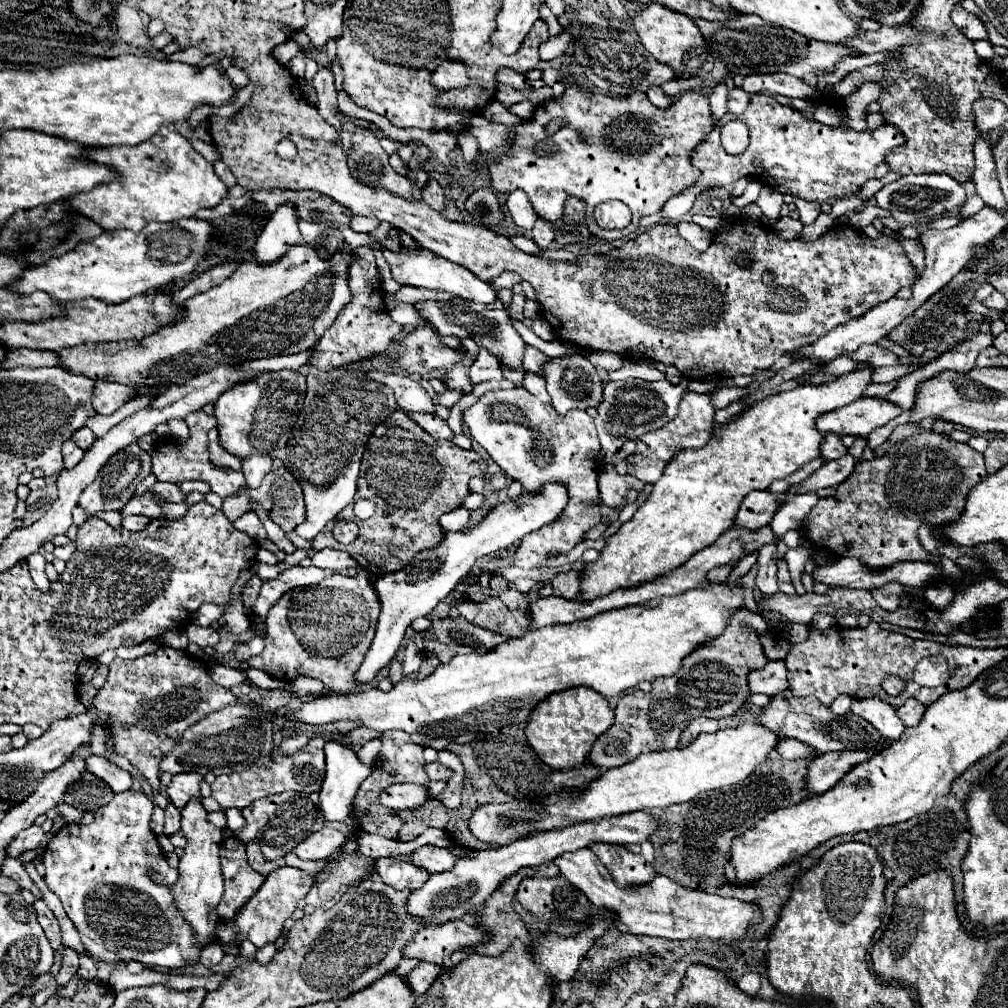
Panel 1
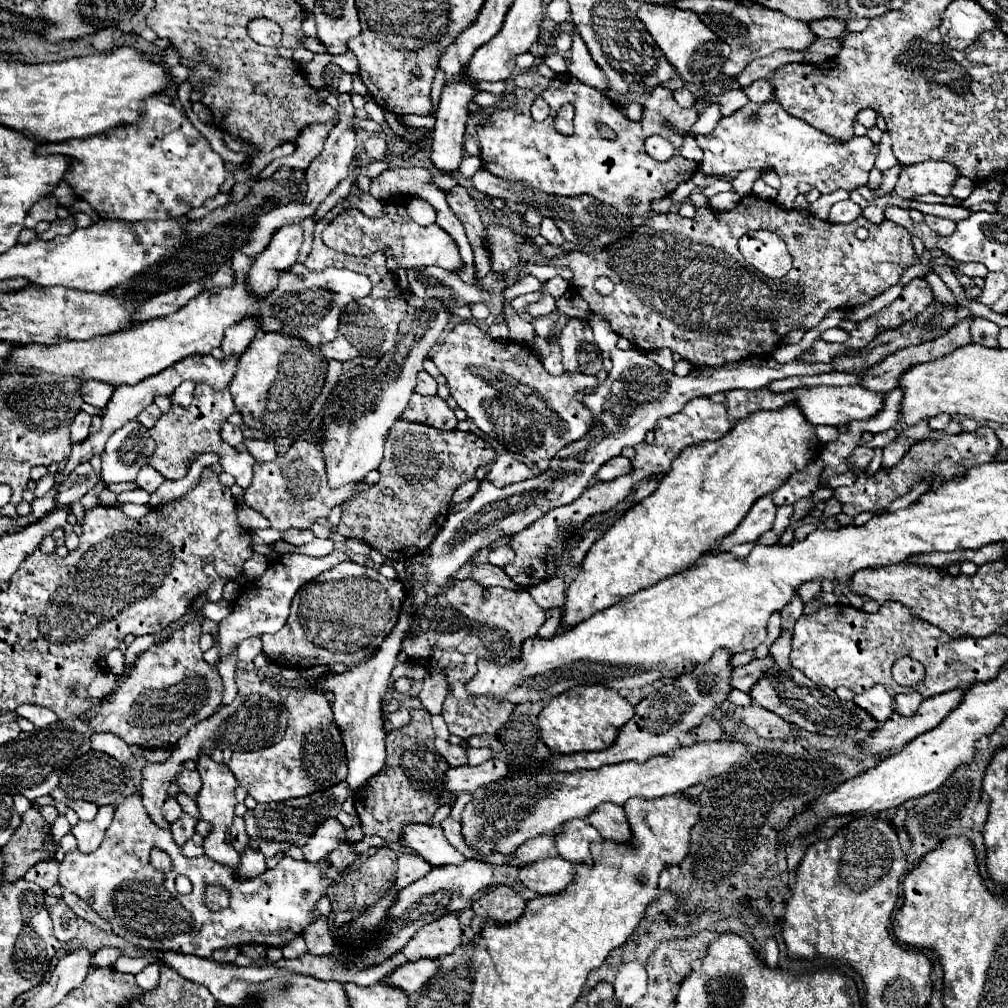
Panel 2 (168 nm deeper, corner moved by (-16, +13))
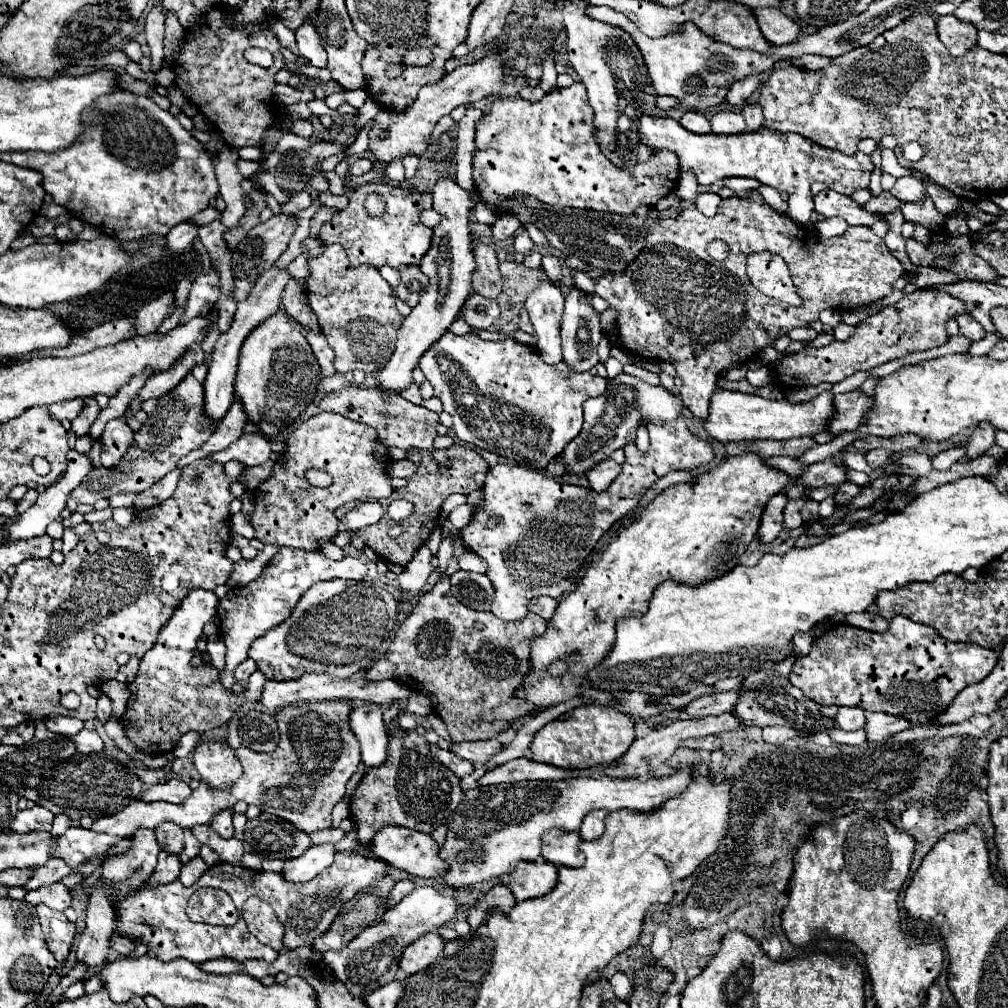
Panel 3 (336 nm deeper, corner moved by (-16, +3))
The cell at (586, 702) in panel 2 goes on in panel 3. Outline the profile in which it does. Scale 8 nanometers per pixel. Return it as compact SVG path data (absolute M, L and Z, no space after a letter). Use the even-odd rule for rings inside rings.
M582 705L558 719L546 723L530 745L532 761L548 763L560 769L588 769L620 759L634 741L634 721L608 705Z

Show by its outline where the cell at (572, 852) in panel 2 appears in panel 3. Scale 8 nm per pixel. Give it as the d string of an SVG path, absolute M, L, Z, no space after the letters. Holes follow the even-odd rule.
M548 831L544 835L544 847L542 857L548 863L554 865L566 865L566 867L580 867L582 865L582 853L578 849L580 835L576 831Z

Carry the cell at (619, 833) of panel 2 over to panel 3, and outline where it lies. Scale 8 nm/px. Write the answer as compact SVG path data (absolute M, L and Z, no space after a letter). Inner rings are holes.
M596 809L596 811L590 811L584 821L582 821L582 827L580 827L580 837L584 841L594 841L598 839L602 833L604 833L604 817L608 815L608 811L604 809Z

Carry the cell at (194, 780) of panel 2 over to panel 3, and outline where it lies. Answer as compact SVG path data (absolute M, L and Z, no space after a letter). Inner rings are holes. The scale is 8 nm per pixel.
M168 779L166 783L156 783L150 785L144 793L142 793L142 801L168 801L168 803L182 803L184 799L188 799L188 795L192 795L192 789L188 787L186 781L182 779Z

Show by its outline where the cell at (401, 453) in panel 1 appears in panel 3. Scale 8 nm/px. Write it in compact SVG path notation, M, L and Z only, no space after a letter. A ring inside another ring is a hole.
M454 445L450 449L430 449L430 451L410 449L408 459L414 461L418 469L404 489L396 489L390 495L392 501L394 499L406 499L414 505L412 515L402 521L404 533L398 539L388 537L388 529L392 527L392 521L386 517L382 521L378 521L376 525L370 525L368 529L358 531L358 535L362 535L362 539L364 539L364 543L368 547L372 547L384 561L398 563L398 565L406 565L414 557L414 553L428 541L428 535L432 533L432 529L438 523L440 507L446 501L446 497L452 493L464 493L464 495L472 493L474 489L478 489L474 475L488 471L488 463L474 449L464 447L464 445Z

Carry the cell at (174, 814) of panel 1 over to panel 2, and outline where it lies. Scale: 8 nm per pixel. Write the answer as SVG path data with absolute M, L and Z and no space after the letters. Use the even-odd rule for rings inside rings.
M182 813L178 817L178 821L174 821L172 827L170 827L176 845L184 845L194 835L194 827L196 827L196 819L188 813Z

